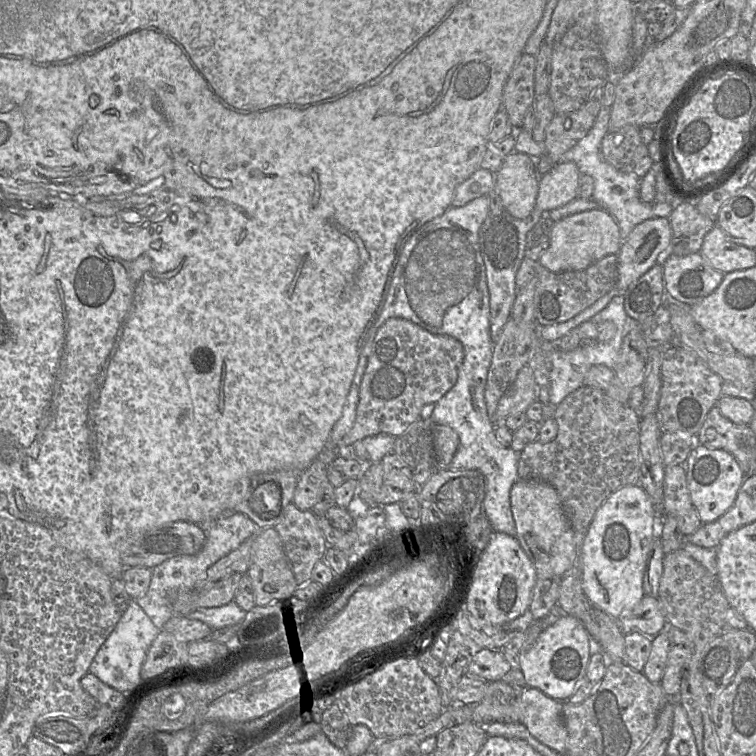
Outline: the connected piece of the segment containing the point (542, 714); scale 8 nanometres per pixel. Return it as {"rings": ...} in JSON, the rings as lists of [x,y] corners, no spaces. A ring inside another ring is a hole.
{"rings":[[[526,686],[516,692],[516,696],[507,706],[490,703],[467,704],[450,704],[446,710],[429,722],[427,725],[419,729],[413,734],[401,737],[420,743],[429,736],[435,736],[444,728],[460,724],[463,722],[474,722],[476,724],[485,724],[491,721],[514,722],[524,725],[529,732],[540,742],[549,746],[559,753],[566,753],[567,730],[562,716],[562,702],[555,700],[537,688]]]}

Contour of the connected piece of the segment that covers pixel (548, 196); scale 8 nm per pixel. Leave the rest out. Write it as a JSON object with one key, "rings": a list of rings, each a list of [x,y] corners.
{"rings":[[[558,162],[548,173],[540,175],[534,210],[546,214],[575,200],[580,176],[581,172],[573,162]]]}

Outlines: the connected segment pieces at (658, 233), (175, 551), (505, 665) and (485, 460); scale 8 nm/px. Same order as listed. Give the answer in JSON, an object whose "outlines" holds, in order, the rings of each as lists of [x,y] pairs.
{"outlines":[[[[655,218],[636,226],[618,252],[619,279],[613,290],[625,291],[653,266],[662,265],[663,256],[671,250],[671,242],[668,218]]],[[[185,521],[167,523],[147,531],[127,546],[124,569],[145,567],[152,570],[166,560],[199,553],[206,543],[201,525]]],[[[482,649],[473,655],[466,674],[488,681],[498,681],[510,671],[511,665],[500,649]]],[[[482,196],[480,198],[477,198],[469,202],[467,205],[463,207],[459,207],[459,208],[450,207],[441,216],[416,228],[413,231],[413,233],[411,233],[408,236],[408,238],[406,238],[395,259],[394,275],[389,288],[386,302],[384,304],[384,307],[379,317],[377,318],[376,322],[370,329],[368,338],[370,338],[370,342],[372,342],[375,336],[375,332],[387,320],[391,318],[401,318],[401,319],[406,319],[413,322],[414,324],[422,327],[426,331],[430,332],[431,334],[439,335],[439,336],[450,336],[461,342],[464,348],[465,356],[464,356],[463,364],[459,370],[457,382],[438,402],[436,402],[433,405],[433,410],[432,410],[430,419],[433,423],[449,426],[450,428],[455,430],[455,432],[459,437],[459,446],[455,452],[455,456],[453,457],[452,461],[448,466],[448,469],[477,470],[484,475],[486,480],[486,494],[482,503],[482,507],[487,519],[489,520],[494,531],[502,532],[511,537],[516,538],[516,525],[515,525],[515,521],[511,511],[510,493],[511,493],[512,486],[520,479],[518,475],[518,464],[519,464],[520,452],[510,448],[508,449],[504,448],[497,442],[495,437],[495,427],[491,424],[488,418],[487,407],[485,402],[485,387],[487,382],[488,370],[492,361],[492,356],[493,356],[493,351],[495,346],[495,342],[491,336],[491,328],[490,328],[490,295],[489,295],[488,284],[487,284],[486,269],[485,269],[485,264],[484,264],[484,260],[480,249],[480,229],[489,215],[489,212],[490,212],[489,205],[490,205],[489,196]]]]}

